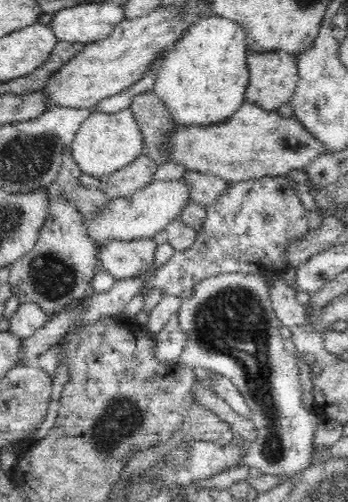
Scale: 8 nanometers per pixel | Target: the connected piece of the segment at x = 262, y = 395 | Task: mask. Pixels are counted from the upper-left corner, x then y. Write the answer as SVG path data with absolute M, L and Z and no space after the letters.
M239 273L217 274L205 278L182 302L177 313L181 330L186 336L181 363L191 369L201 367L229 378L242 392L251 409L250 419L257 429L257 437L250 443L243 464L255 466L262 474L281 476L282 481L298 480L303 471L311 465L313 436L321 420L303 405L300 368L296 364L296 358L288 354L283 347L284 339L279 333L282 324L273 308L264 278L258 274Z

